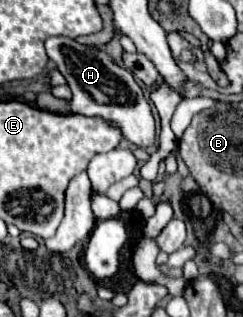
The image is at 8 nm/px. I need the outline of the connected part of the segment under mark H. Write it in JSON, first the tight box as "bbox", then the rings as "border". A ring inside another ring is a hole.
{"bbox":[45,37,157,149],"border":[[[49,37],[45,41],[45,49],[51,61],[55,61],[57,69],[65,75],[67,85],[71,87],[71,111],[81,115],[97,115],[105,121],[113,121],[121,127],[123,137],[129,139],[133,145],[147,149],[157,141],[155,135],[155,121],[151,115],[151,107],[143,97],[141,87],[135,83],[131,71],[117,67],[107,53],[99,51],[97,47],[87,47],[77,43],[69,37]]]}

